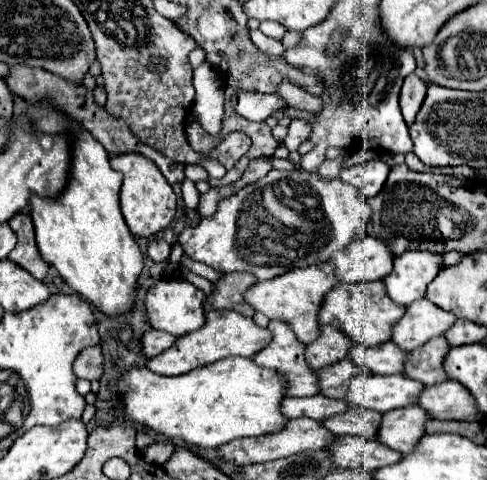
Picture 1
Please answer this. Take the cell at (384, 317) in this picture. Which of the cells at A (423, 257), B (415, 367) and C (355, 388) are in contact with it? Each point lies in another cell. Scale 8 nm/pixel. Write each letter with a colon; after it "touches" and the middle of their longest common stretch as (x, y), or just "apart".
A: touches (391, 297)
B: apart
C: apart

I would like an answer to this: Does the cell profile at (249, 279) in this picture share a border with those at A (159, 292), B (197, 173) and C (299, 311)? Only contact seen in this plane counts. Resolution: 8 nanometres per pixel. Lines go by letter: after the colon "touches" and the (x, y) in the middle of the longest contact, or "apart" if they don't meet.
A: touches (204, 304)
B: apart
C: touches (246, 298)

